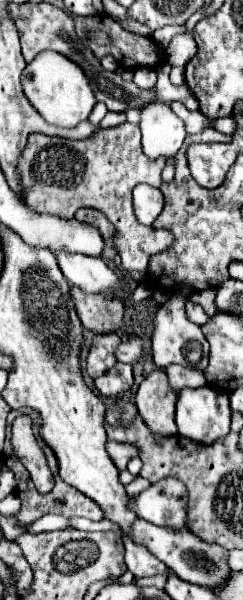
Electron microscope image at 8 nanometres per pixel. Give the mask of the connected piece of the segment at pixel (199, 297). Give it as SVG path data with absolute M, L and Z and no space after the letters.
M204 289L204 291L194 291L188 299L196 305L200 305L210 317L216 313L216 307L214 307L214 289Z

